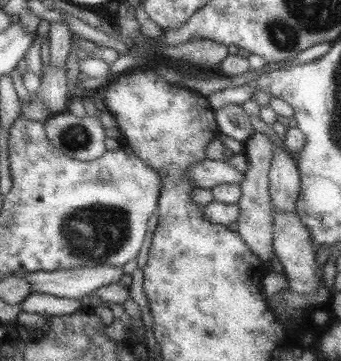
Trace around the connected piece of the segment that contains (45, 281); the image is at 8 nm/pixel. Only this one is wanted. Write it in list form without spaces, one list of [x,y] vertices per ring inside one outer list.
[[[80,267],[20,273],[34,293],[87,301],[100,287],[121,281],[121,267]]]

